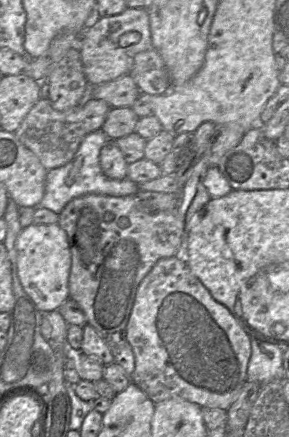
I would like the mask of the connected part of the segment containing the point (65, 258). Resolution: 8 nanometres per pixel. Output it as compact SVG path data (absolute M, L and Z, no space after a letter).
M32 224L16 240L18 277L26 294L43 314L58 310L69 298L71 252L66 232L57 224Z

